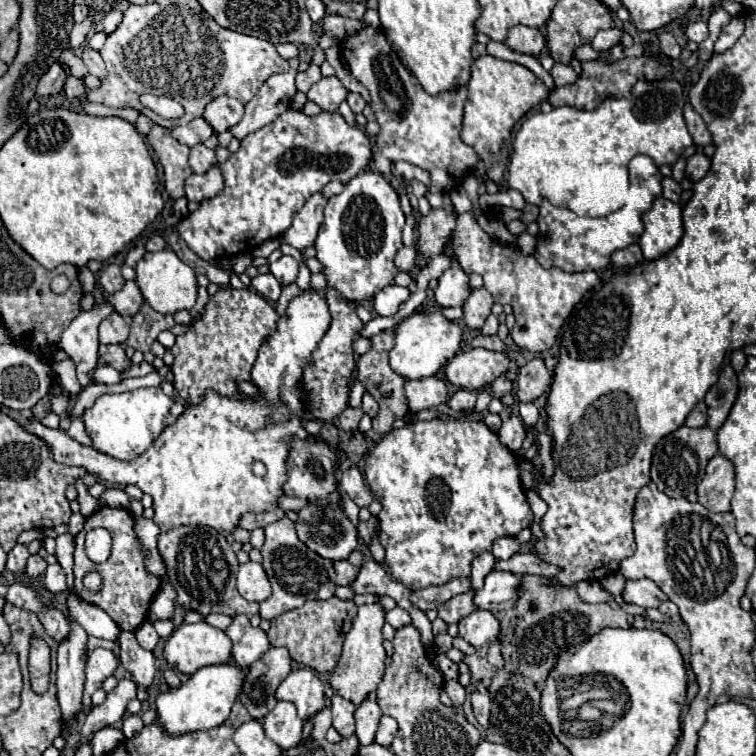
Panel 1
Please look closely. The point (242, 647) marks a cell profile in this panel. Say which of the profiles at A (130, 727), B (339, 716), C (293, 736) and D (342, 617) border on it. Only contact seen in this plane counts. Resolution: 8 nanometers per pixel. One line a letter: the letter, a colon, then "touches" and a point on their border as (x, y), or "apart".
A: apart
B: apart
C: apart
D: touches (269, 640)

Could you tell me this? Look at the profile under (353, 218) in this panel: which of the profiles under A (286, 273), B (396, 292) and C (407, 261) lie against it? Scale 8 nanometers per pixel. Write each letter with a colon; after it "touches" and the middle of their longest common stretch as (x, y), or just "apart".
A: apart
B: touches (380, 289)
C: touches (394, 259)

